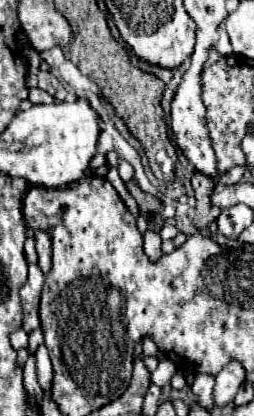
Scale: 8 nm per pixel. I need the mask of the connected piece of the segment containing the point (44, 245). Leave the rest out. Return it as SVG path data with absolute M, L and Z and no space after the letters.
M42 230L36 232L36 252L38 252L38 266L46 274L50 270L50 266L52 266L52 260L50 260L52 244L50 244L50 236L46 232L42 232Z

